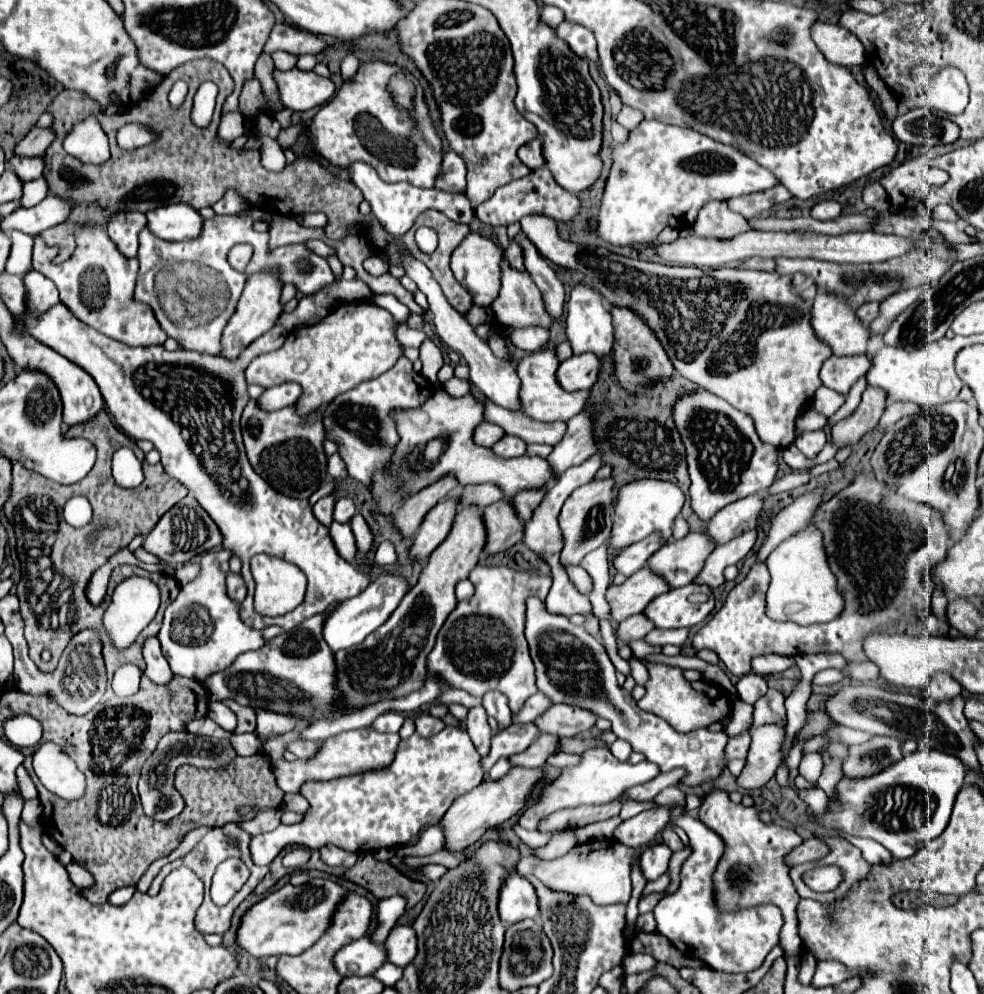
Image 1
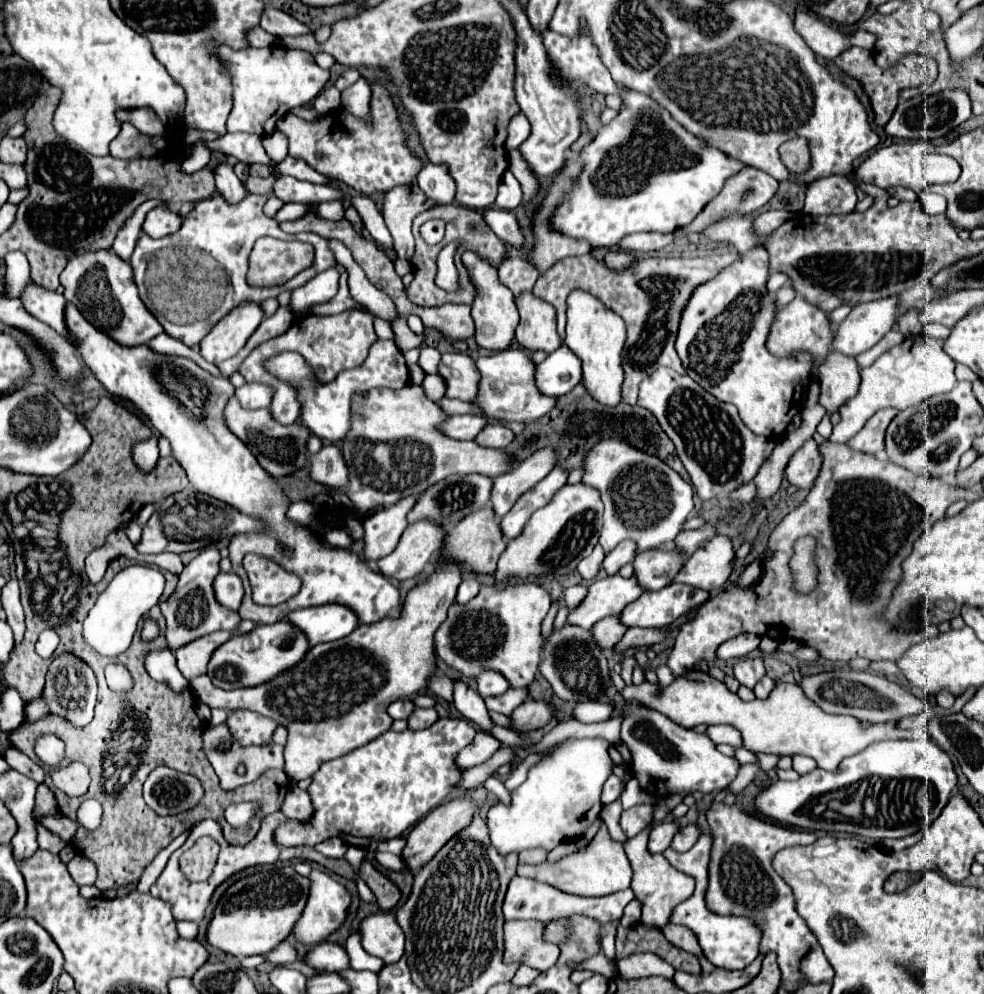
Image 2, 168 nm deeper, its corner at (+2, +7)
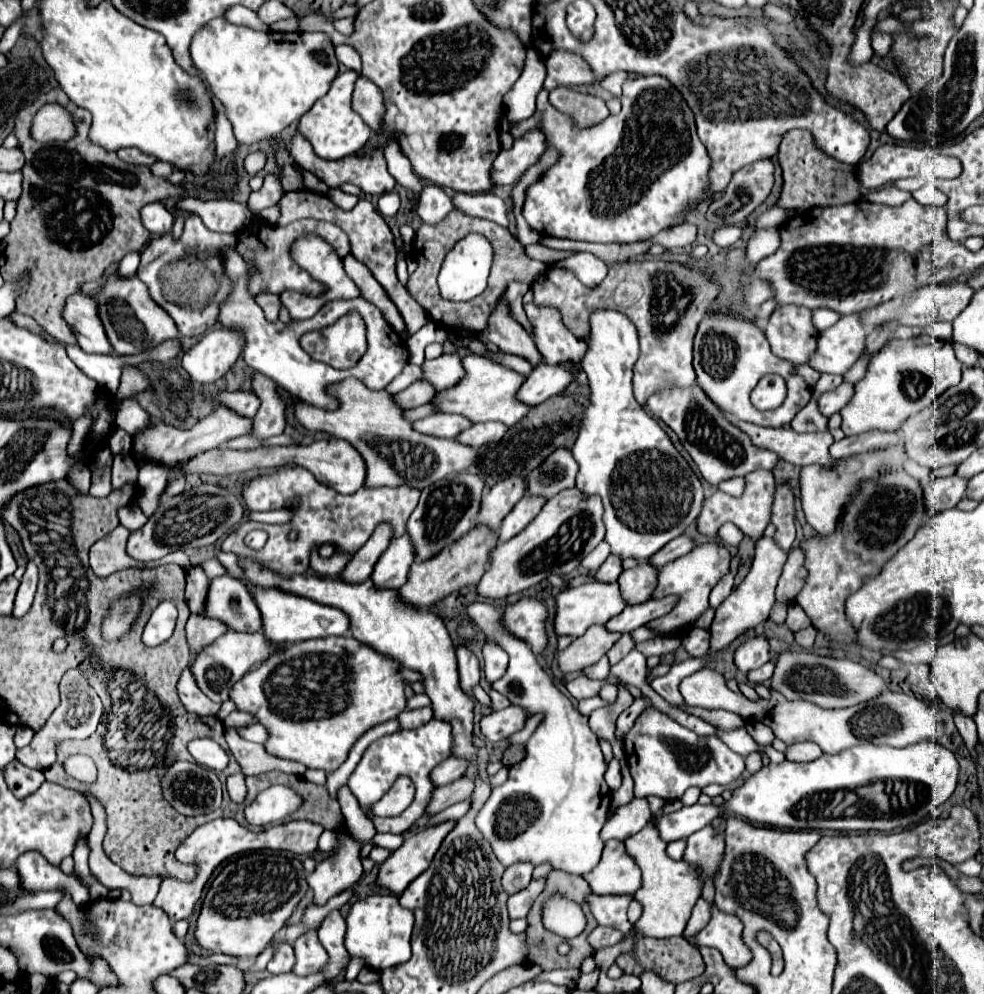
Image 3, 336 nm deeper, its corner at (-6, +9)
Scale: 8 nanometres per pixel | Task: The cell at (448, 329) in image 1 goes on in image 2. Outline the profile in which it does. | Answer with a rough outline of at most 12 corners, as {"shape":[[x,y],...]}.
{"shape":[[418,185],[386,193],[382,217],[400,259],[410,261],[410,229],[418,213],[434,203]]}

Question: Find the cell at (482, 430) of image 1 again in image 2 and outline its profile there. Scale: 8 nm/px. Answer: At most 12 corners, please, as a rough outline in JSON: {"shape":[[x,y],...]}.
{"shape":[[452,415],[438,431],[452,439],[474,439],[486,419]]}

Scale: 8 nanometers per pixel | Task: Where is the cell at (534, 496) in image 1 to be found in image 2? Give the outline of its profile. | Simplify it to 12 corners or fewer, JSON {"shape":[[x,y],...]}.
{"shape":[[550,447],[536,451],[494,479],[494,515],[504,517],[514,501],[556,465]]}

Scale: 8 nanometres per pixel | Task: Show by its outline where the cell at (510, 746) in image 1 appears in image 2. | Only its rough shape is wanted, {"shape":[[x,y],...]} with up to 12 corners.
{"shape":[[478,733],[456,755],[460,771],[480,765],[500,749],[498,739]]}

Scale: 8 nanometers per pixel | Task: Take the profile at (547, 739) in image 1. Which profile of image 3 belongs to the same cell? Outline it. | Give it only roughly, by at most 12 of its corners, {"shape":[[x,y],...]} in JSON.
{"shape":[[470,777],[436,787],[430,815],[468,799],[474,791]]}

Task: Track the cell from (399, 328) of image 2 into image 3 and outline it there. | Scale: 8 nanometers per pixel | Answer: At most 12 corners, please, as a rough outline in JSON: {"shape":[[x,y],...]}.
{"shape":[[352,255],[344,257],[346,275],[366,301],[380,307],[400,335],[406,323],[372,273]]}

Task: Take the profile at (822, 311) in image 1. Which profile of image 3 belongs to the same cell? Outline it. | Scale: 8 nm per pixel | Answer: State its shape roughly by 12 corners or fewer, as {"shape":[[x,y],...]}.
{"shape":[[778,305],[766,325],[774,355],[806,365],[818,347],[812,311]]}

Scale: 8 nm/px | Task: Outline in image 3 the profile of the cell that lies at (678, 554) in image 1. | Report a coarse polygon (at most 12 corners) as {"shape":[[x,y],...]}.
{"shape":[[648,561],[626,569],[618,583],[628,605],[648,601],[658,569]]}

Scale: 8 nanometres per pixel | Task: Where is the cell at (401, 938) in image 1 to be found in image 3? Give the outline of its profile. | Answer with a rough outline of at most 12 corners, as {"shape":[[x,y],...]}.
{"shape":[[370,895],[346,917],[346,949],[384,971],[410,959],[414,915]]}

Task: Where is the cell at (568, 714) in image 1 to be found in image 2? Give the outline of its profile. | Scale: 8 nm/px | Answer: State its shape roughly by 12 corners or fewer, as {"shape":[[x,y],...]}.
{"shape":[[528,699],[510,715],[514,731],[540,729],[554,717],[552,705]]}

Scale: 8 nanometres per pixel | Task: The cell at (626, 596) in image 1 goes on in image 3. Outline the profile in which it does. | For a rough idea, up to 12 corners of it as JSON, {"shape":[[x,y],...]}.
{"shape":[[590,581],[556,597],[556,635],[580,637],[626,601],[618,583]]}

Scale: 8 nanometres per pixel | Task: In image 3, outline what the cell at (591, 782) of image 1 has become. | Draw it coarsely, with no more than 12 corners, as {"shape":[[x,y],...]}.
{"shape":[[466,613],[510,655],[492,687],[546,715],[476,825],[506,867],[584,875],[610,809],[588,717],[530,647]]}

